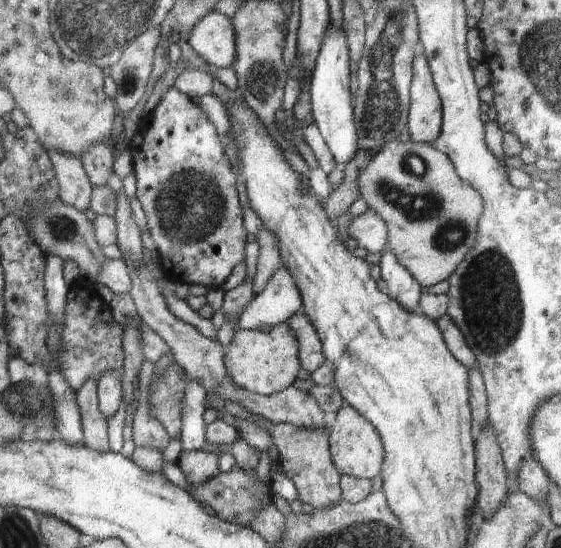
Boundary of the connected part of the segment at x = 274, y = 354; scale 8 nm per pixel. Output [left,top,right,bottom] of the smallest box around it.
[223,323,302,396]

